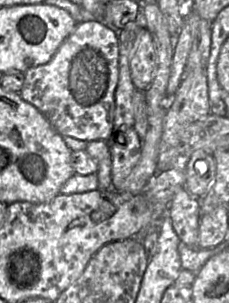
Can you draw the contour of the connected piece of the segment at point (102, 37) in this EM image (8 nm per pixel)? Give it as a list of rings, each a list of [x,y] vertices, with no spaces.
[[[98,21],[79,22],[48,63],[24,72],[24,84],[18,94],[36,107],[61,136],[86,142],[108,140],[114,135],[118,61],[115,32]]]

